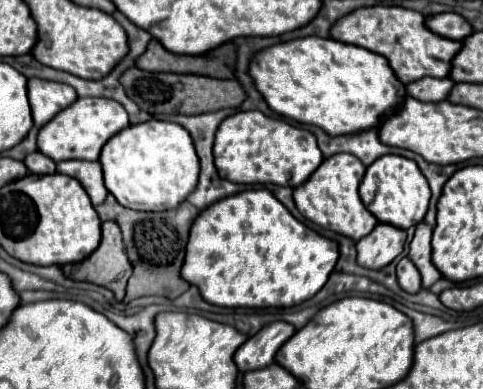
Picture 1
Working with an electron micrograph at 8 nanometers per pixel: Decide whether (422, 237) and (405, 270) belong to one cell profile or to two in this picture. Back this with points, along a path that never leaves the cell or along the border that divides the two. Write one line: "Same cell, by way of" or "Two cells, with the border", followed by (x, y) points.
Two cells, with the border (407, 257), (414, 263), (414, 266), (417, 266), (418, 272), (421, 274), (421, 285), (423, 286), (423, 288)

